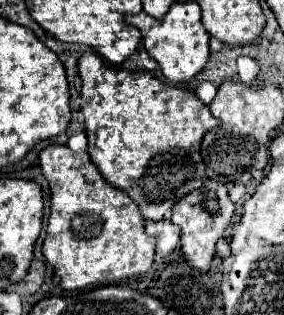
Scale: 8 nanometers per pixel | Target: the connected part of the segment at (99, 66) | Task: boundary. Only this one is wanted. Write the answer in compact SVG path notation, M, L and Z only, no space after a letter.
M84 52L78 60L78 74L82 78L82 114L88 134L88 154L96 168L112 186L124 190L142 210L146 220L162 220L170 214L176 200L200 188L206 178L206 168L200 156L200 142L204 134L218 128L220 120L212 116L210 108L186 88L170 86L148 70L118 70L106 64L98 54Z

